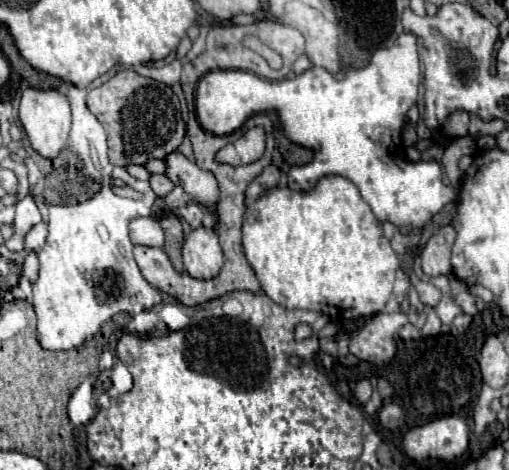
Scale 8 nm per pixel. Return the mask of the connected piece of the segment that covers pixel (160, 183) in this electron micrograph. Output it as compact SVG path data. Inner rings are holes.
M152 175L150 185L158 197L166 197L174 189L174 183L166 175Z

